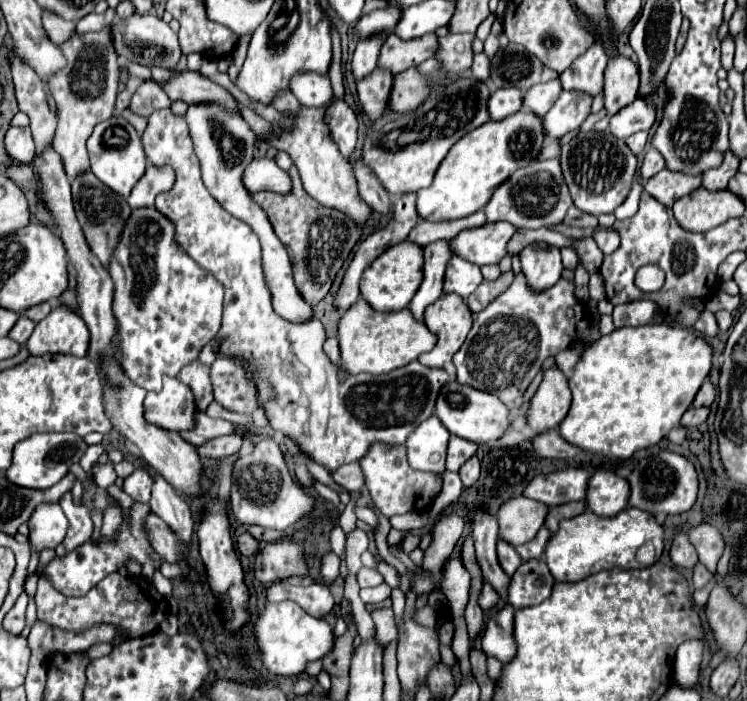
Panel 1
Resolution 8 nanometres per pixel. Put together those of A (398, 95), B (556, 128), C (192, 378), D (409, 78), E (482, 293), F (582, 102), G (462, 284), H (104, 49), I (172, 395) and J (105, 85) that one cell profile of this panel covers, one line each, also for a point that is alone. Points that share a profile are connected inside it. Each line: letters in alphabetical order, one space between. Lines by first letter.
A D
B F
C
E
G
H J
I

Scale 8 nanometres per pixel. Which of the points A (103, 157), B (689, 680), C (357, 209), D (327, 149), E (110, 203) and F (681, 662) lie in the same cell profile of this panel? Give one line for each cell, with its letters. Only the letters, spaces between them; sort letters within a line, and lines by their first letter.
A
B F
C D
E

